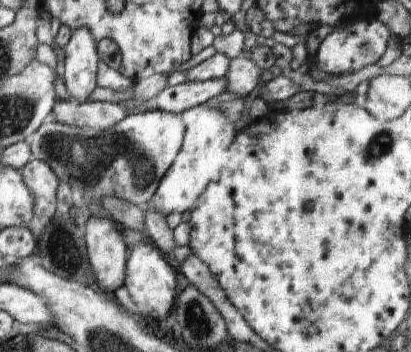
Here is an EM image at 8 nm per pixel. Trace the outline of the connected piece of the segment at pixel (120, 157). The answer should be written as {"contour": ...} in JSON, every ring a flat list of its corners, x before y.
{"contour":[[146,110,124,116,115,126,99,131,98,136,86,137,85,129,68,127,50,114,25,142,31,149,31,157,47,163,58,173,59,181,72,181,84,187,86,203,101,201,104,196,116,196,136,204,144,212,162,176,180,151,184,130,181,114]]}

